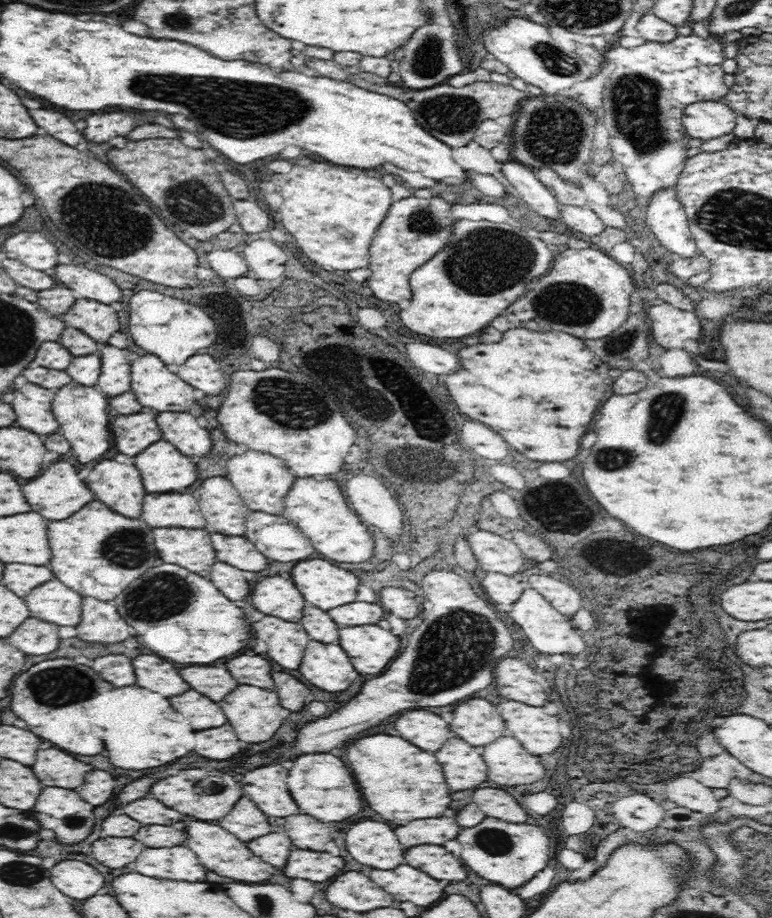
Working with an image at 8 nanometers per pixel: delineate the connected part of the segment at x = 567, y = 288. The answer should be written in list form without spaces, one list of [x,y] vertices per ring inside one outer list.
[[[598,248],[564,250],[554,256],[546,276],[530,284],[526,294],[506,308],[504,316],[520,328],[568,332],[580,340],[600,340],[616,332],[630,314],[630,294],[634,280],[628,266],[618,264]]]

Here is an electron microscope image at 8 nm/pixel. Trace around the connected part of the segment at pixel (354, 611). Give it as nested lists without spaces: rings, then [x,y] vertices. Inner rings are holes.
[[[352,602],[352,604],[344,604],[340,608],[332,608],[328,612],[332,616],[332,620],[340,626],[368,626],[368,624],[378,624],[382,618],[388,616],[388,612],[378,604],[368,604],[368,602]]]

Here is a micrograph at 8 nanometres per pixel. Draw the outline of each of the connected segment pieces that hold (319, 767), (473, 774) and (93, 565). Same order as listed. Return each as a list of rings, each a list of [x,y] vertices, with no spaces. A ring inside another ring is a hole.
[[[304,754],[290,768],[290,794],[302,814],[310,814],[320,822],[342,822],[362,810],[360,790],[346,764],[332,754]]]
[[[450,738],[436,752],[438,762],[442,764],[446,782],[452,790],[468,790],[486,780],[486,760],[482,748],[472,748],[460,738]]]
[[[92,500],[68,520],[50,522],[48,540],[52,548],[52,560],[48,568],[54,572],[56,580],[64,582],[80,596],[112,602],[144,572],[164,564],[154,546],[152,530],[154,528],[142,518],[122,516],[104,502]]]

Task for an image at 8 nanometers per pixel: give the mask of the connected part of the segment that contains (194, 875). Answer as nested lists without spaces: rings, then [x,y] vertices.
[[[188,846],[174,848],[146,848],[136,862],[122,868],[122,874],[140,872],[144,876],[168,880],[206,880],[208,868],[202,866],[198,854]]]

